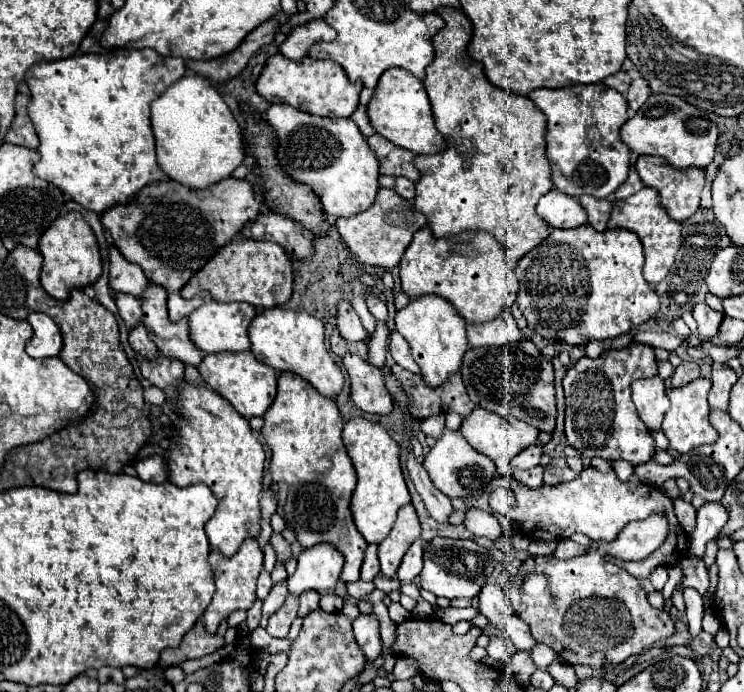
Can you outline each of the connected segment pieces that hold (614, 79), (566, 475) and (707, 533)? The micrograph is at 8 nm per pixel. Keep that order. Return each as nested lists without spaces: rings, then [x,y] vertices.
[[[624,70],[612,74],[612,76],[608,76],[608,78],[604,80],[604,84],[606,84],[608,88],[614,88],[614,90],[618,90],[618,92],[622,92],[622,94],[630,88],[630,82],[632,82],[632,78],[630,78]]]
[[[554,458],[544,470],[544,484],[560,484],[560,482],[574,480],[576,476],[578,476],[578,472],[570,470],[570,466],[566,464],[564,458]]]
[[[720,502],[702,504],[696,510],[696,528],[688,534],[688,550],[702,558],[706,552],[706,544],[720,534],[726,522],[728,512]]]

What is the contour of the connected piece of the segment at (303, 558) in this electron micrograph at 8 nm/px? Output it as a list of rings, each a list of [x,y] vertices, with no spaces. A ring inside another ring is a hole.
[[[332,544],[304,548],[298,556],[298,568],[288,578],[288,592],[300,596],[304,590],[326,594],[334,588],[344,566],[344,556]]]

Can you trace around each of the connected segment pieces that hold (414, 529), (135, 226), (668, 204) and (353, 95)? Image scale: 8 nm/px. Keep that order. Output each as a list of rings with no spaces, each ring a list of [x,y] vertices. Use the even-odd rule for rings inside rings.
[[[412,504],[398,510],[392,532],[378,544],[378,558],[384,576],[394,576],[410,544],[420,538],[420,522]]]
[[[226,178],[206,190],[192,190],[184,184],[154,182],[139,193],[132,204],[118,204],[100,214],[102,226],[110,232],[114,246],[122,256],[138,264],[146,278],[164,286],[168,292],[180,292],[182,286],[208,262],[214,252],[244,228],[246,222],[260,214],[262,204],[256,200],[252,186],[246,180]]]
[[[640,156],[636,162],[636,170],[640,174],[640,180],[658,190],[660,196],[660,206],[666,210],[666,214],[676,220],[676,222],[684,222],[686,218],[690,218],[698,206],[700,206],[700,192],[704,186],[704,170],[700,168],[686,168],[686,170],[676,170],[670,164],[664,164],[664,160],[660,160],[658,156]]]
[[[282,54],[268,58],[260,78],[256,80],[256,90],[268,102],[288,104],[296,110],[316,114],[316,116],[352,116],[358,108],[358,96],[362,90],[360,82],[350,82],[344,68],[334,60],[314,60],[310,56],[302,60],[288,60]]]

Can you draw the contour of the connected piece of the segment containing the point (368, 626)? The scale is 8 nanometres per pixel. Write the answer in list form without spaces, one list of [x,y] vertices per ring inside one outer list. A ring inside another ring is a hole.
[[[360,614],[354,620],[354,636],[368,662],[376,660],[382,654],[380,622],[378,622],[376,614]]]

